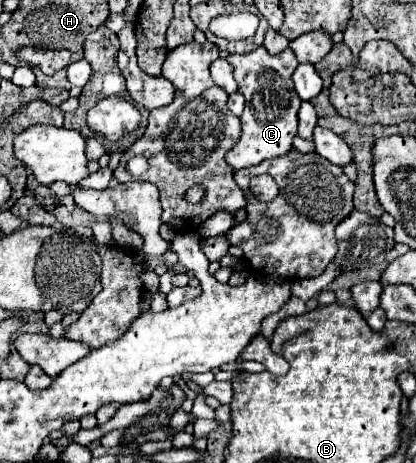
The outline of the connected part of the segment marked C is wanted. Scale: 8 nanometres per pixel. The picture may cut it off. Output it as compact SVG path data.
M258 47L248 53L228 55L230 65L234 67L234 77L238 81L238 91L246 97L246 107L240 117L242 135L238 143L226 153L226 163L238 171L244 167L258 165L264 159L284 155L292 149L292 139L298 129L298 109L302 99L294 93L292 73L298 65L294 51L286 49L278 55L270 55L266 47Z

